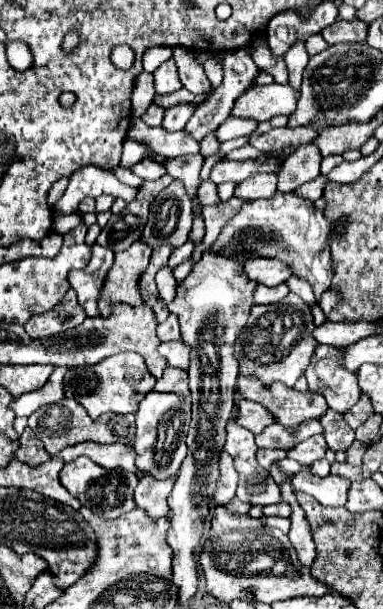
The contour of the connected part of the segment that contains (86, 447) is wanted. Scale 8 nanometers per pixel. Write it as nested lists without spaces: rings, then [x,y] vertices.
[[[83,441],[83,443],[77,443],[75,447],[63,449],[57,457],[69,463],[81,455],[87,455],[91,461],[95,461],[97,465],[105,469],[123,469],[123,471],[137,473],[137,465],[135,465],[137,455],[135,455],[133,445],[123,445],[123,443],[101,445],[101,443]]]

